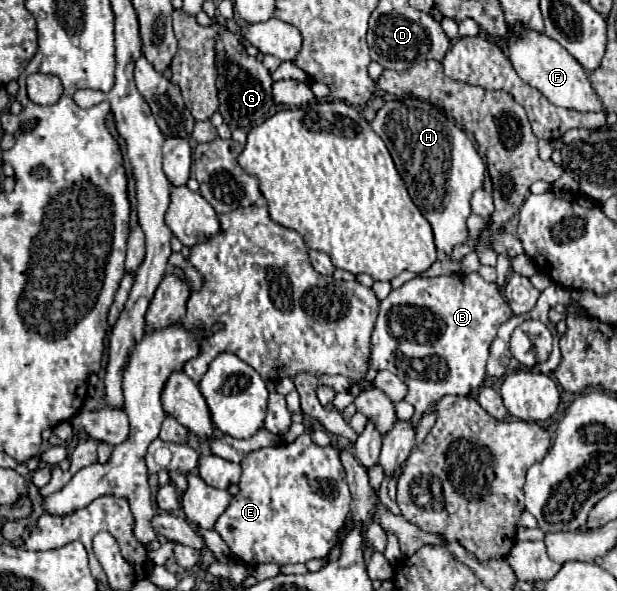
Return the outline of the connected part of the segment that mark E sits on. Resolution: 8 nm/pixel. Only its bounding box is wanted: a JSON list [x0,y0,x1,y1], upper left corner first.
[214,426,350,568]

